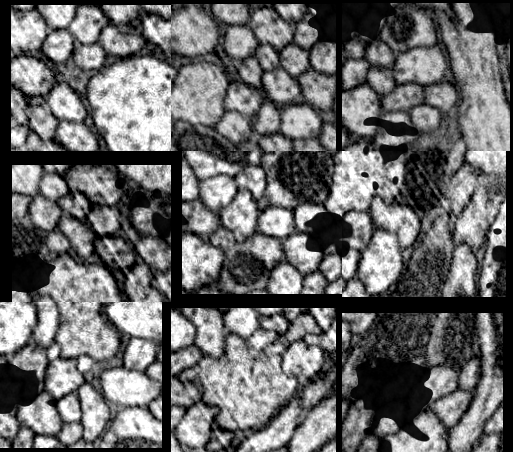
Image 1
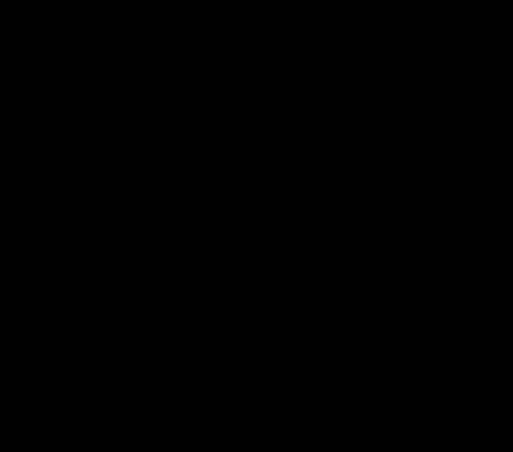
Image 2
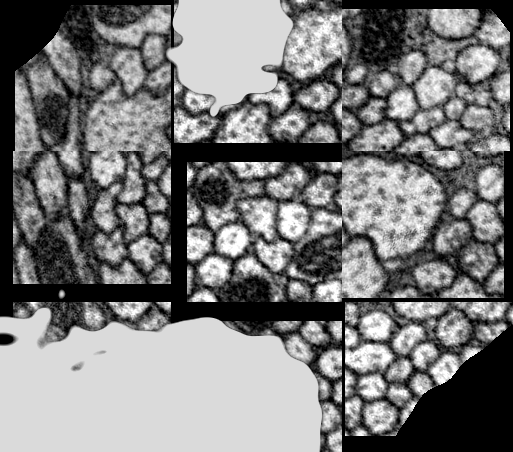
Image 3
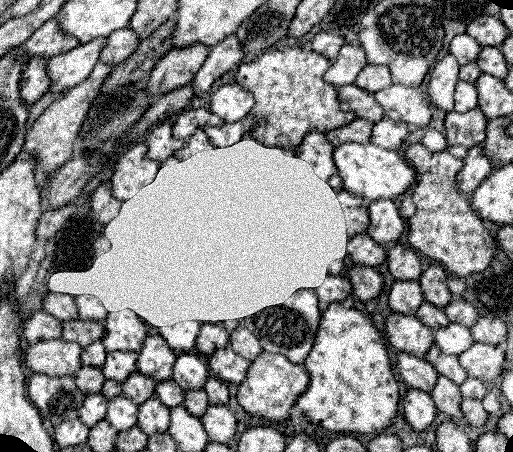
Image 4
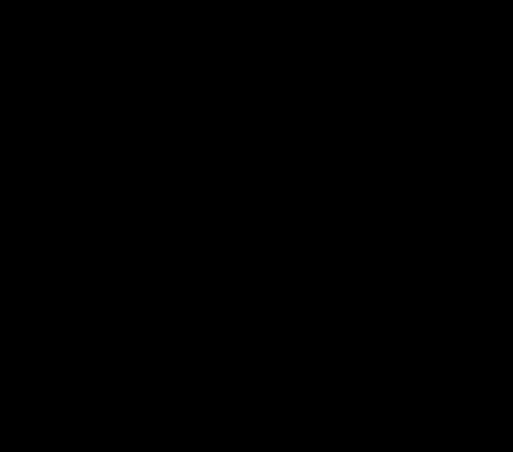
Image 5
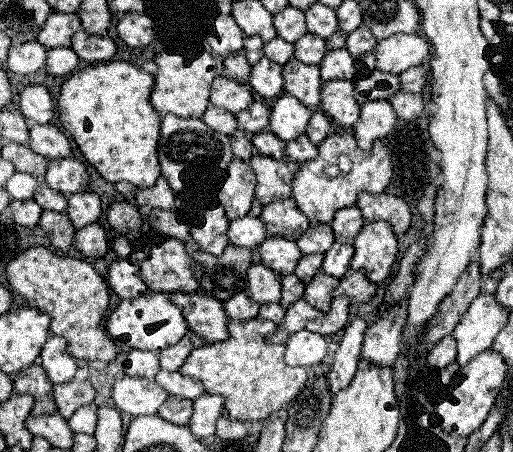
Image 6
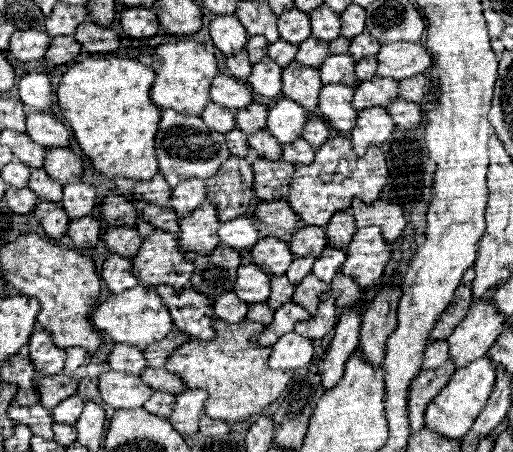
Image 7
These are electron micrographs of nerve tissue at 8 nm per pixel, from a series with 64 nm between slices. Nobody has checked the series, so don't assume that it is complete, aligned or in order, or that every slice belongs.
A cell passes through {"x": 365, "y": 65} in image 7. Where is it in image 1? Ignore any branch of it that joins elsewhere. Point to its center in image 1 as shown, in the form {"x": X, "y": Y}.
{"x": 380, "y": 80}

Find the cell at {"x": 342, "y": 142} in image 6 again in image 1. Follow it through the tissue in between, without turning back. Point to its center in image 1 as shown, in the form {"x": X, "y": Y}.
{"x": 350, "y": 173}

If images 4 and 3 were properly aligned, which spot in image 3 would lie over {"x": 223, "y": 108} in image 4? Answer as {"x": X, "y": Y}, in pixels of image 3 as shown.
{"x": 111, "y": 174}

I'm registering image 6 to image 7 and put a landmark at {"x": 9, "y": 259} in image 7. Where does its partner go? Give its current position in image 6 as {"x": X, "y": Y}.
{"x": 15, "y": 272}

